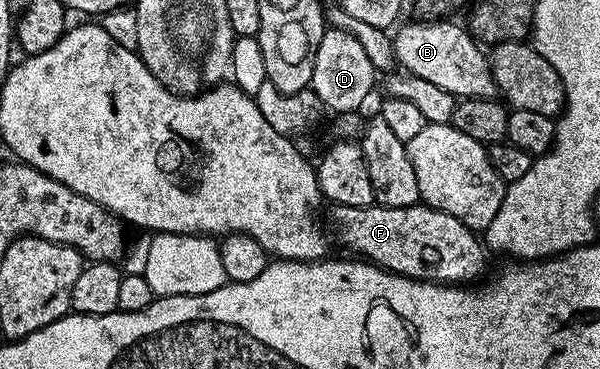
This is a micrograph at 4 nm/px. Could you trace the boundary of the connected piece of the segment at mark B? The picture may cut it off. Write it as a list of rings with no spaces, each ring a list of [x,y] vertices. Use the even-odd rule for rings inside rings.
[[[453,20],[416,21],[409,22],[406,26],[398,25],[397,34],[395,30],[392,35],[396,63],[408,75],[432,82],[458,99],[498,97],[490,59],[486,51],[485,54],[481,51],[484,49],[464,25],[456,26]]]

